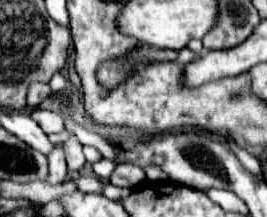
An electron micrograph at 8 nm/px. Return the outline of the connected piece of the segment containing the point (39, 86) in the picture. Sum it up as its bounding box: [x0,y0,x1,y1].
[27,82,50,104]

